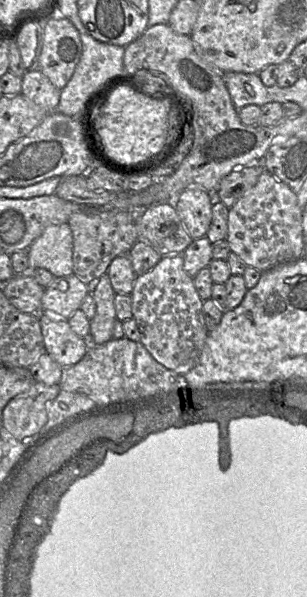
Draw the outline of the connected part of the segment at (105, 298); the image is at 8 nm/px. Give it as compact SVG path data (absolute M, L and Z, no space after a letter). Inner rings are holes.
M107 273L102 275L91 287L96 303L95 316L90 320L88 340L100 345L113 339L114 323L117 320L115 309L115 291Z

